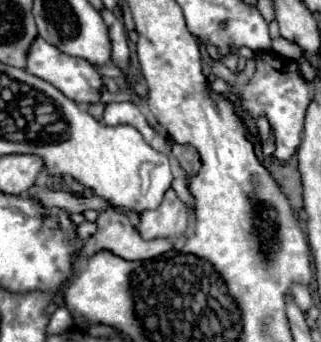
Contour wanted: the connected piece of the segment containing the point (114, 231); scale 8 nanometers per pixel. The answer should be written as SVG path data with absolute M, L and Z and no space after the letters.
M113 208L101 210L95 224L97 232L77 252L77 256L81 258L91 258L95 252L109 250L123 260L149 260L173 248L171 242L163 238L149 242L143 240L129 216L125 216L123 212L115 212Z

